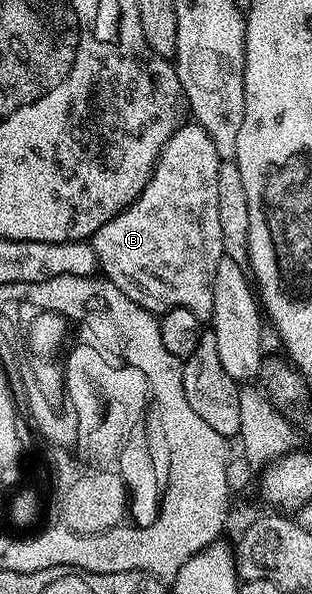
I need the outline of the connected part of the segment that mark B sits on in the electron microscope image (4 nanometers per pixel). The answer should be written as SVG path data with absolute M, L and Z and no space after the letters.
M195 121L185 122L183 127L178 128L169 137L166 145L160 150L160 155L156 159L156 168L152 171L150 181L142 189L142 193L126 210L119 211L114 218L106 221L106 225L102 225L102 229L93 233L90 242L100 262L99 270L102 272L103 278L118 289L122 289L122 293L126 297L130 297L130 301L134 301L140 307L153 313L163 313L175 307L181 307L182 309L190 309L190 313L194 313L194 317L198 317L202 321L211 320L214 309L214 273L218 273L218 265L221 259L225 258L222 249L222 221L218 221L218 169L221 162L214 149L214 141L210 141L206 129L202 129Z

